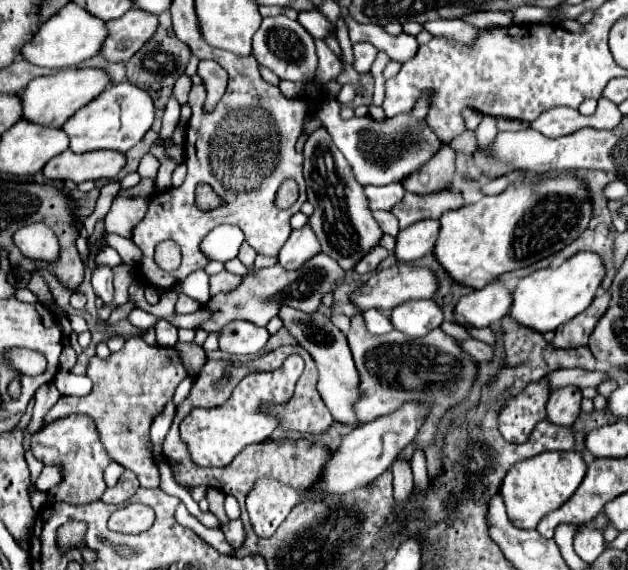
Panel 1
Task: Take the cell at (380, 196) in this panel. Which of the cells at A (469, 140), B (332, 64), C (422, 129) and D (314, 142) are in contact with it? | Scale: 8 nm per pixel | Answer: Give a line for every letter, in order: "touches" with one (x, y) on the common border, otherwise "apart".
A: apart
B: apart
C: touches (384, 184)
D: touches (367, 199)

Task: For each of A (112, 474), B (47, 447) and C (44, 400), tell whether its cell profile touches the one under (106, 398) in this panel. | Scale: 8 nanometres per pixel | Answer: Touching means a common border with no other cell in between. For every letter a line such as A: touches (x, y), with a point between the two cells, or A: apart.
A: touches (118, 463)
B: touches (95, 428)
C: touches (49, 410)

